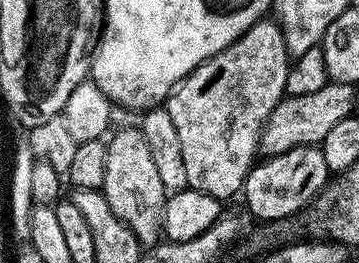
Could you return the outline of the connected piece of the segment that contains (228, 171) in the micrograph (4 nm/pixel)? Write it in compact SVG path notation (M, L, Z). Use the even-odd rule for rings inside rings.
M263 19L248 27L248 31L244 31L244 35L236 39L236 43L224 47L224 51L200 63L200 67L192 70L170 92L164 107L168 115L172 115L172 124L175 125L180 138L184 167L188 170L189 188L219 199L234 197L237 193L239 196L243 192L246 176L254 168L260 153L262 132L268 115L272 115L272 111L286 96L291 60L277 20Z

